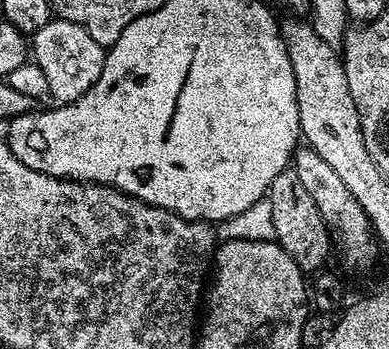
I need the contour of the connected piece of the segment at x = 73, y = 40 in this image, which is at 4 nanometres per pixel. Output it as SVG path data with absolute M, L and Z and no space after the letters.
M52 19L33 35L33 61L39 64L39 73L48 83L48 94L59 103L76 101L101 79L107 54L105 47L77 23Z

